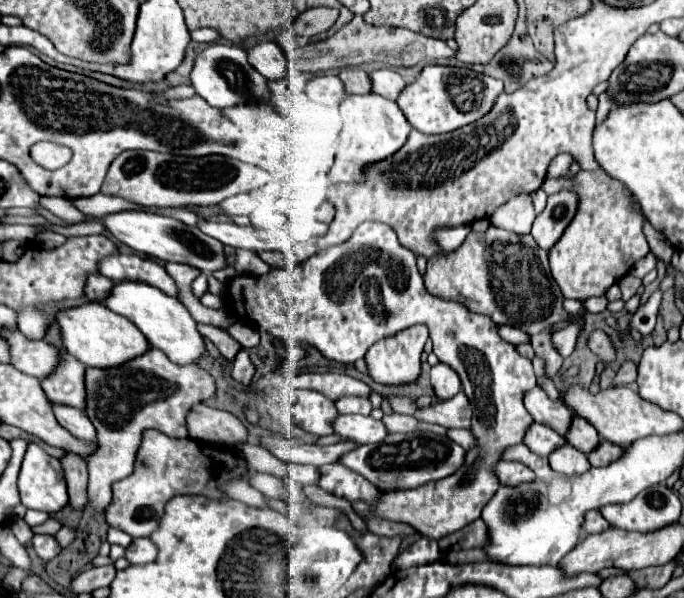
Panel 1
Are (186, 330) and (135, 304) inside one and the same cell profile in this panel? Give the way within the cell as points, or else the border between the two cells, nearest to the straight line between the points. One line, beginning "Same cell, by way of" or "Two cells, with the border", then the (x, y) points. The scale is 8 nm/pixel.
Same cell, by way of (168, 304)

